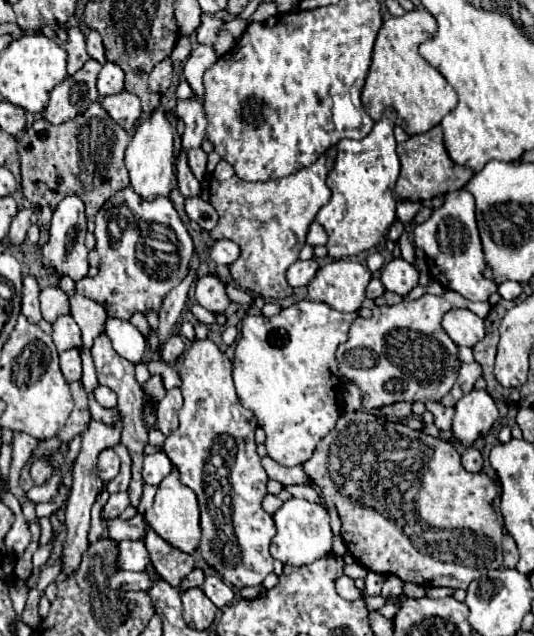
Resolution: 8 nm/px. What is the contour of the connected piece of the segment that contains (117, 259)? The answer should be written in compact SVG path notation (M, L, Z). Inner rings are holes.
M126 187L102 205L94 223L100 269L94 277L76 281L76 291L106 305L106 315L122 321L130 321L134 313L146 315L150 309L158 313L164 295L188 275L190 259L194 255L194 241L172 201L168 197L142 201L134 189Z

